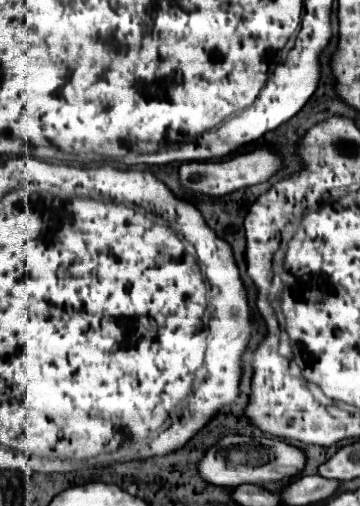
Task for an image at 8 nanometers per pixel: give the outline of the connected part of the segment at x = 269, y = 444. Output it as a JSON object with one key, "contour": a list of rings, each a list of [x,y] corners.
{"contour":[[[224,436],[214,446],[210,446],[198,462],[198,474],[206,484],[236,488],[240,484],[268,484],[290,480],[304,468],[304,452],[290,446],[288,442],[266,438],[266,436]]]}

